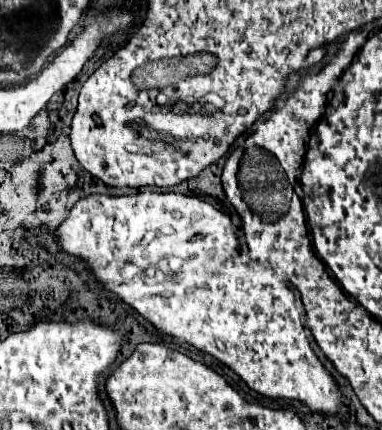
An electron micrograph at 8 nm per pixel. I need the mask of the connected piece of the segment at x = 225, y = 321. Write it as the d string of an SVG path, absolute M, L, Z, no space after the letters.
M139 191L139 194L133 194L133 196L101 196L101 194L95 194L95 196L85 196L81 198L69 218L57 228L57 236L59 236L59 242L63 246L63 250L67 254L73 254L73 256L79 256L83 260L89 262L95 278L111 292L119 294L119 298L127 304L131 304L141 316L145 316L151 324L155 324L161 332L169 334L169 336L175 336L175 338L181 338L185 340L187 344L195 346L197 350L203 350L207 354L211 354L213 358L221 360L223 364L227 364L231 370L235 370L251 390L263 394L263 396L269 396L269 398L295 398L295 400L303 400L309 408L317 410L317 412L327 412L327 414L335 414L337 408L339 408L339 390L337 390L337 384L333 382L331 374L323 368L323 364L319 362L319 358L315 356L315 352L311 350L309 346L309 340L307 340L307 334L305 334L305 328L303 328L303 314L301 310L297 310L297 302L295 302L295 296L293 296L293 290L289 286L289 282L279 276L275 276L275 272L267 266L263 268L259 262L251 262L249 258L241 256L239 254L239 242L237 242L237 236L235 236L235 230L231 226L231 220L227 214L219 212L217 208L213 208L211 204L195 198L195 196L185 196L185 194L175 194L175 192L147 192Z

